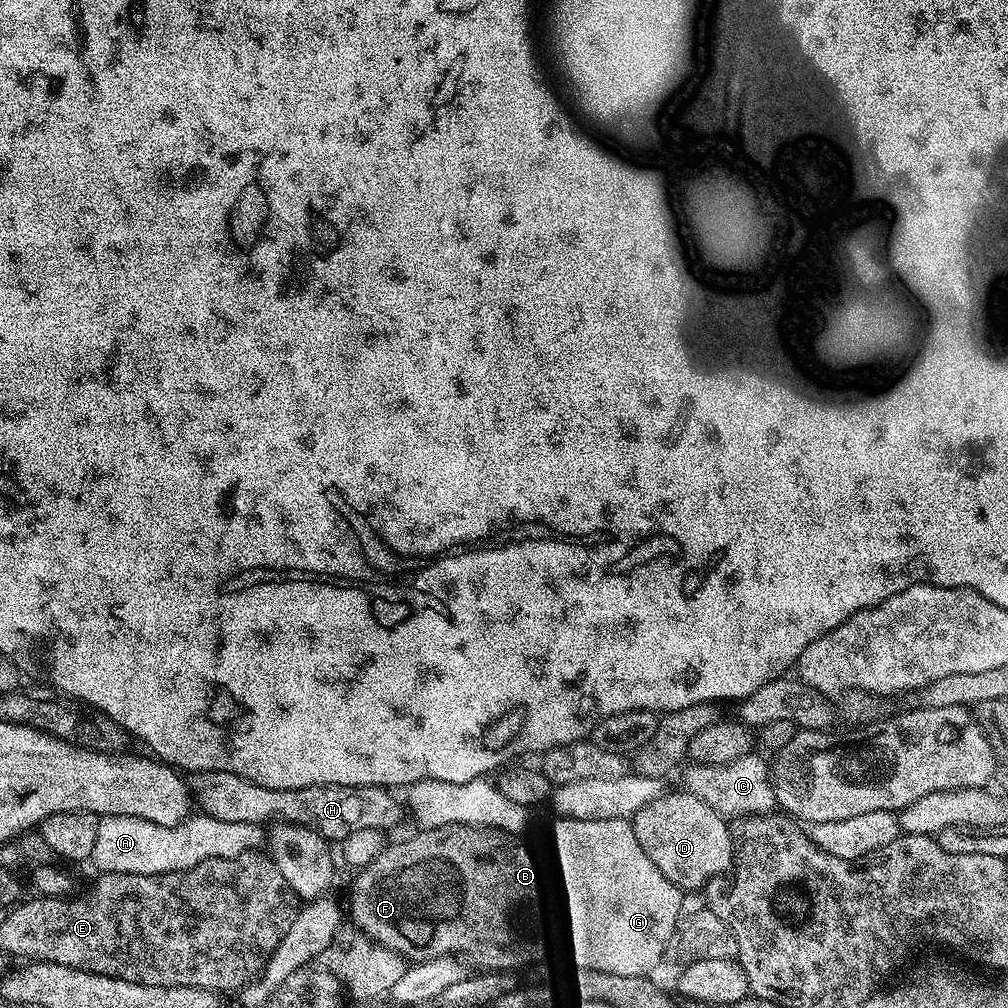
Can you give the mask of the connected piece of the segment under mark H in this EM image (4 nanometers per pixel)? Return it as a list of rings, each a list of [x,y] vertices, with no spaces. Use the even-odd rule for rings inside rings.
[[[189,772],[186,776],[186,783],[188,786],[188,791],[190,793],[191,799],[194,801],[195,807],[196,804],[201,813],[203,815],[209,816],[210,818],[218,818],[218,822],[250,822],[251,824],[259,824],[261,825],[264,820],[271,821],[275,818],[277,821],[285,822],[288,824],[299,824],[301,828],[307,830],[309,833],[315,834],[317,832],[320,836],[325,836],[328,840],[333,840],[333,842],[339,842],[344,839],[348,835],[351,834],[352,831],[362,830],[363,827],[372,827],[381,830],[388,830],[388,827],[391,826],[392,823],[395,822],[396,819],[400,816],[400,808],[396,805],[396,800],[391,791],[387,788],[379,788],[378,786],[374,786],[373,784],[359,784],[358,786],[346,786],[345,784],[311,784],[310,786],[306,786],[305,788],[267,788],[266,786],[258,786],[254,782],[250,782],[246,778],[242,778],[238,774],[230,774],[229,772]]]

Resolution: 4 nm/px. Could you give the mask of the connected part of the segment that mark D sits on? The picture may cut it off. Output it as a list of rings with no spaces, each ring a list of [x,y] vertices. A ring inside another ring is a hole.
[[[665,791],[663,796],[654,798],[636,815],[630,823],[636,831],[642,850],[662,870],[667,880],[681,890],[700,888],[707,880],[729,871],[734,864],[734,849],[730,824],[725,817],[719,816],[702,798],[692,792]]]

